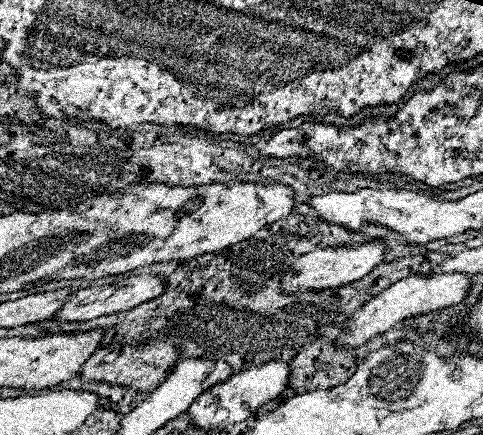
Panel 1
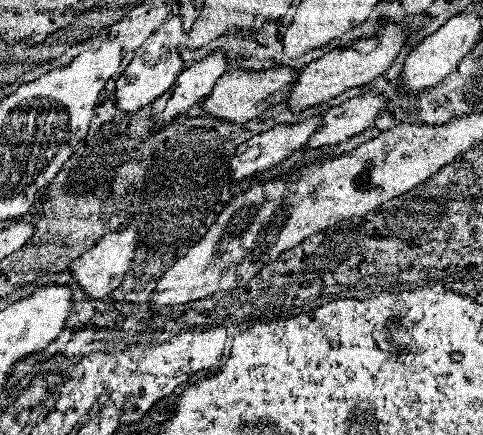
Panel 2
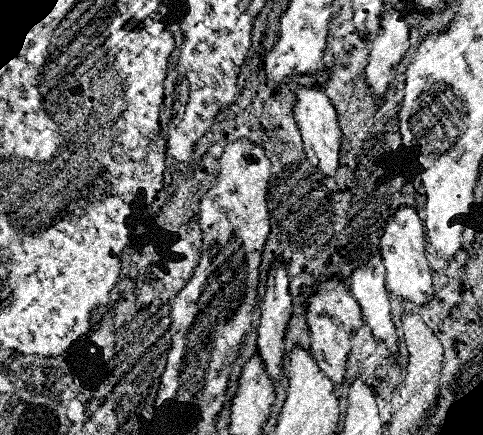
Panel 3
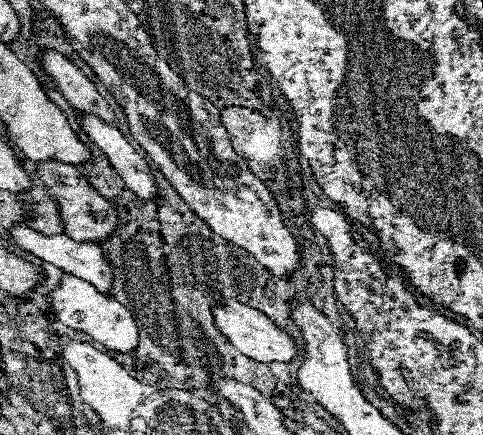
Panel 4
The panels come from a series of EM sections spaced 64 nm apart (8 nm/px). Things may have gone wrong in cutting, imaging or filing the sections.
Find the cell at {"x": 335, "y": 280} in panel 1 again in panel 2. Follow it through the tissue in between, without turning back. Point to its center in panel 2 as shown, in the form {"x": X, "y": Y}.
{"x": 100, "y": 272}

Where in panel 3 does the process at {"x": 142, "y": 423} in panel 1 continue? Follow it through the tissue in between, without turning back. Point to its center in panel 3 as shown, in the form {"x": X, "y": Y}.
{"x": 369, "y": 290}

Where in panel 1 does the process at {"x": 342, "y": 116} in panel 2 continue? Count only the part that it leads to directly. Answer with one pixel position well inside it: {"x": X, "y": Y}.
{"x": 40, "y": 307}

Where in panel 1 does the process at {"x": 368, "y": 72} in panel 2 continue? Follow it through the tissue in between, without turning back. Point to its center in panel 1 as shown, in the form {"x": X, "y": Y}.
{"x": 42, "y": 361}

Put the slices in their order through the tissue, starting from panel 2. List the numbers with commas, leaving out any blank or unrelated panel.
2, 3, 4, 1

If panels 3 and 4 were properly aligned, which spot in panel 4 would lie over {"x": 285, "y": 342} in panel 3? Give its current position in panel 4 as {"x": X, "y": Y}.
{"x": 115, "y": 162}

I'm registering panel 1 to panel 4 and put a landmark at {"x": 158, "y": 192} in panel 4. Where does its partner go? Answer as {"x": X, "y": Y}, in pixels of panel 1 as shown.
{"x": 180, "y": 270}

